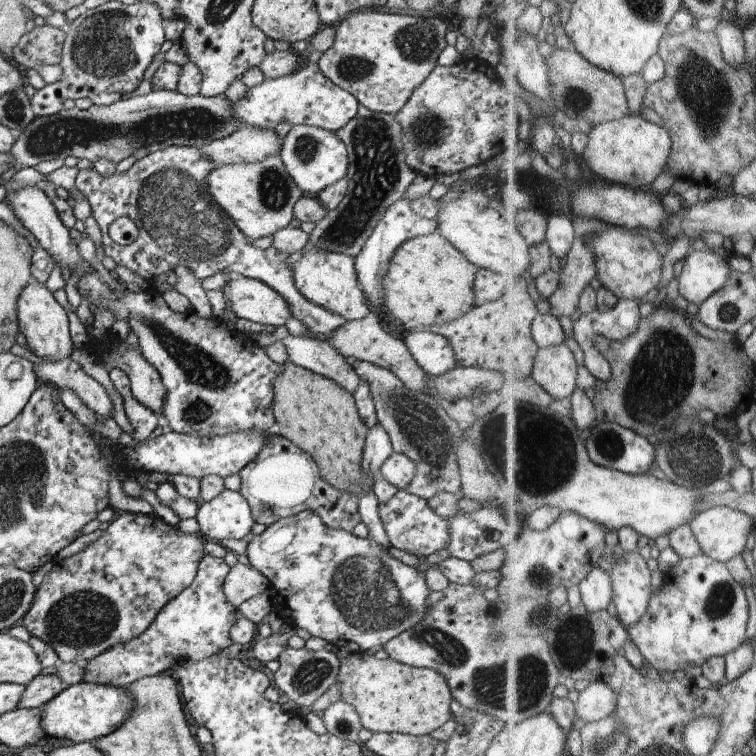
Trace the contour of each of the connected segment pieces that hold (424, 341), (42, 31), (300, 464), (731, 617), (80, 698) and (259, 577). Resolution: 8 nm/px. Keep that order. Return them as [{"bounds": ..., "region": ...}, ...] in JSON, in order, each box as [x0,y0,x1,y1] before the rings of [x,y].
[{"bounds":[403,329,458,376],"region":[[[427,329],[410,331],[403,341],[427,375],[442,376],[458,365],[452,346],[442,334]]]},{"bounds":[11,24,66,69],"region":[[[49,24],[34,27],[22,36],[18,46],[13,48],[14,56],[11,60],[28,69],[48,64],[60,64],[66,35],[65,29]]]},{"bounds":[237,428,361,532],"region":[[[275,428],[266,431],[266,434],[270,438],[268,444],[250,464],[237,472],[241,478],[240,494],[248,501],[255,522],[268,526],[282,518],[310,510],[316,512],[328,528],[352,532],[361,522],[357,495],[330,486],[322,478],[312,456],[278,434]]]},{"bounds":[630,553,750,674],"region":[[[708,553],[694,558],[686,557],[669,574],[660,591],[654,592],[650,612],[638,624],[630,627],[632,639],[646,656],[648,663],[662,671],[678,674],[690,666],[702,666],[715,656],[727,656],[738,650],[748,641],[750,626],[750,600],[744,585],[734,576],[732,569],[725,562],[716,560]]]},{"bounds":[42,683,136,743],"region":[[[81,683],[66,687],[42,706],[42,728],[46,736],[72,740],[75,743],[93,741],[112,734],[122,722],[126,722],[136,706],[134,698],[123,689],[101,684]]]},{"bounds":[223,561,270,609],"region":[[[239,561],[230,567],[223,584],[223,592],[234,608],[238,609],[243,602],[264,591],[270,591],[269,580],[264,573]]]}]

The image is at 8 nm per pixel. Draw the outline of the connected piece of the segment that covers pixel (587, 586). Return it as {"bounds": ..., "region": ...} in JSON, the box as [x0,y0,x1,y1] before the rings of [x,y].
{"bounds":[579,568,614,612],"region":[[[595,568],[579,586],[584,606],[592,612],[602,612],[614,602],[613,576],[603,568]]]}

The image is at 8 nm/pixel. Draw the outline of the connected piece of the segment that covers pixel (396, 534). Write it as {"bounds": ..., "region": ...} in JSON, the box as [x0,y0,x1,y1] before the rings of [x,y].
{"bounds":[378,490,448,559],"region":[[[399,490],[392,498],[378,504],[378,516],[386,531],[391,546],[399,548],[402,552],[426,559],[430,554],[446,548],[448,544],[448,521],[430,510],[428,501],[408,490]]]}

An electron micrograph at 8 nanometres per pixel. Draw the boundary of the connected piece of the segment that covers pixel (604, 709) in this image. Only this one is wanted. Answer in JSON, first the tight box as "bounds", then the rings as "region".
{"bounds":[577,681,619,723],"region":[[[606,681],[591,683],[577,702],[579,718],[586,723],[608,718],[619,709],[618,692]]]}

